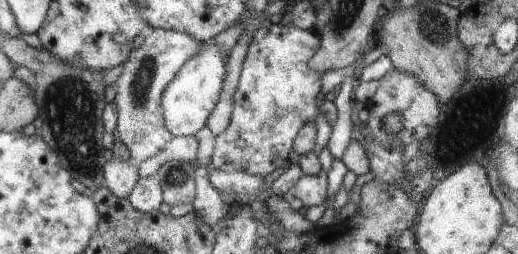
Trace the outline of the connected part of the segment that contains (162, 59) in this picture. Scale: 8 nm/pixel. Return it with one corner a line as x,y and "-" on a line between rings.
154,28
145,36
144,43
138,48
133,48
128,61
123,63
122,73
115,81
116,89
118,89
113,100
117,105
117,129
115,135
126,145
133,161
141,163
148,158
154,157
174,137
165,123
161,99
166,87
180,73
181,67
201,50
201,45
200,42
187,33

